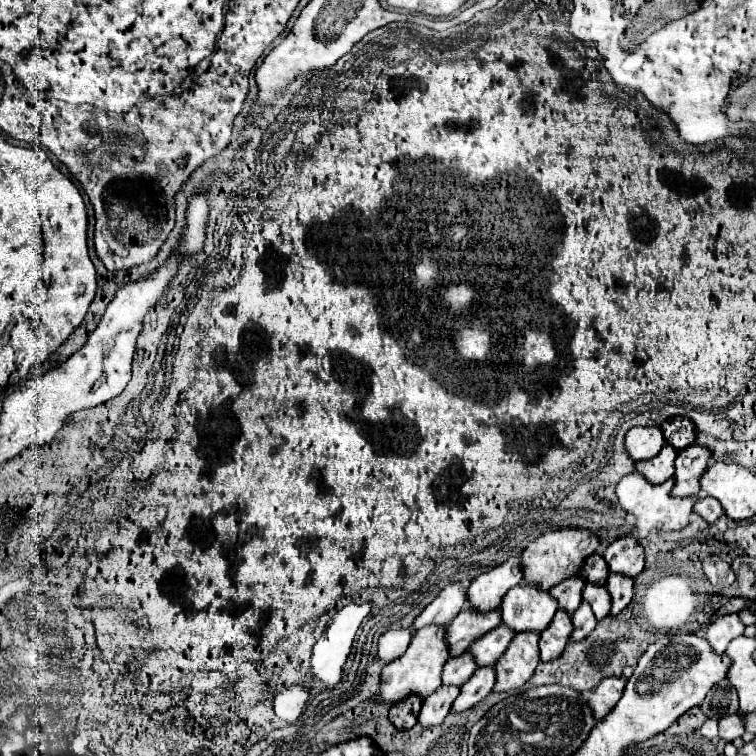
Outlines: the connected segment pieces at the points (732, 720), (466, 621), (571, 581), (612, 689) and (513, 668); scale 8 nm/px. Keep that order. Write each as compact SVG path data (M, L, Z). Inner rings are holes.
M733 714L733 716L725 716L719 720L719 736L725 742L731 742L735 738L741 738L745 732L745 724L741 714Z
M463 608L447 628L451 656L463 654L477 638L501 624L501 610L479 612L475 608Z
M581 574L573 576L573 578L567 578L565 582L553 586L549 592L557 598L559 606L565 608L569 614L573 614L577 610L577 606L581 604L581 590L585 588L585 578L581 578Z
M623 678L601 680L601 684L593 690L593 694L589 698L589 706L591 706L597 720L605 718L605 714L609 714L609 710L613 710L613 706L619 702L623 690L625 690Z
M535 630L519 632L509 644L507 652L495 664L497 682L495 692L521 688L535 672L539 660L539 636Z

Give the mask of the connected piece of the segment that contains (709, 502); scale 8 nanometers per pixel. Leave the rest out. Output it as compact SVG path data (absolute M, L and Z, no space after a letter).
M701 498L701 502L695 504L695 512L709 524L713 524L717 518L725 514L723 506L715 498Z

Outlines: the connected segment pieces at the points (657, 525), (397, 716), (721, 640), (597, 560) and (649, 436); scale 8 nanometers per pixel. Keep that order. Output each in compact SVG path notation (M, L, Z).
M627 474L619 484L617 484L617 500L619 504L625 508L627 514L635 516L635 526L639 532L639 538L645 538L647 532L651 530L681 530L689 524L689 514L693 512L693 504L699 500L697 496L689 496L689 498L677 498L671 494L675 486L675 478L669 478L663 484L651 484L643 478L643 474Z
M405 698L405 702L397 702L397 706L391 706L389 720L399 728L407 730L417 724L417 716L421 710L423 698Z
M725 614L713 620L707 628L707 640L715 648L715 652L723 654L729 646L729 642L737 636L741 636L745 630L745 624L739 620L739 614Z
M593 554L587 558L587 562L583 564L583 574L591 584L597 584L597 586L605 584L605 578L609 576L609 568L605 566L605 560L601 558L601 554Z
M645 426L645 428L631 428L625 438L627 454L635 460L647 460L661 452L665 446L665 438L659 426Z

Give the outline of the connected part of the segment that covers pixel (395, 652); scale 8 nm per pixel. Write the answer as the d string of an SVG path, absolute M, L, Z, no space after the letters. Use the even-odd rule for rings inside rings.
M387 630L379 638L379 658L385 662L393 662L407 650L409 640L411 640L409 630Z

